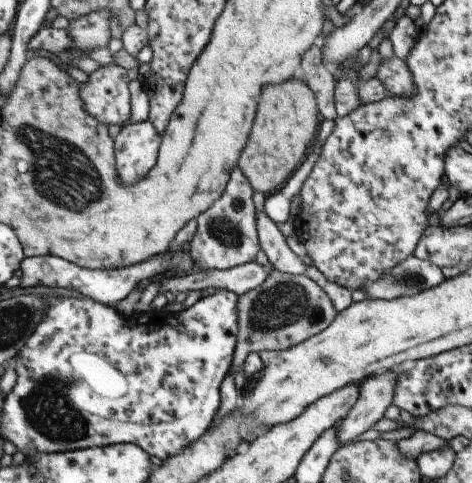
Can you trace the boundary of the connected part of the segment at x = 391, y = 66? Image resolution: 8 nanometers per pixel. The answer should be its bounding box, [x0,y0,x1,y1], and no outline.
[374,56,413,98]

